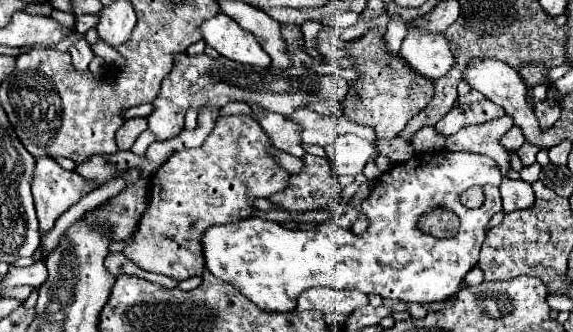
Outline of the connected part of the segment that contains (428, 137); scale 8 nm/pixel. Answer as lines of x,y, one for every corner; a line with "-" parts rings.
423,127
415,133
411,145
415,151
421,151
421,153
433,153
433,151
439,151
445,147
445,137
439,137
435,133
433,127

